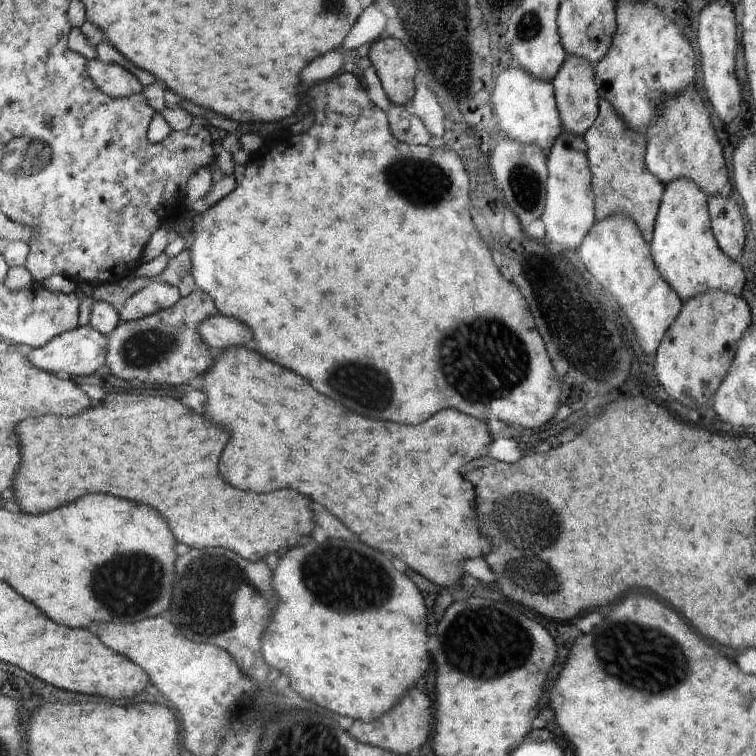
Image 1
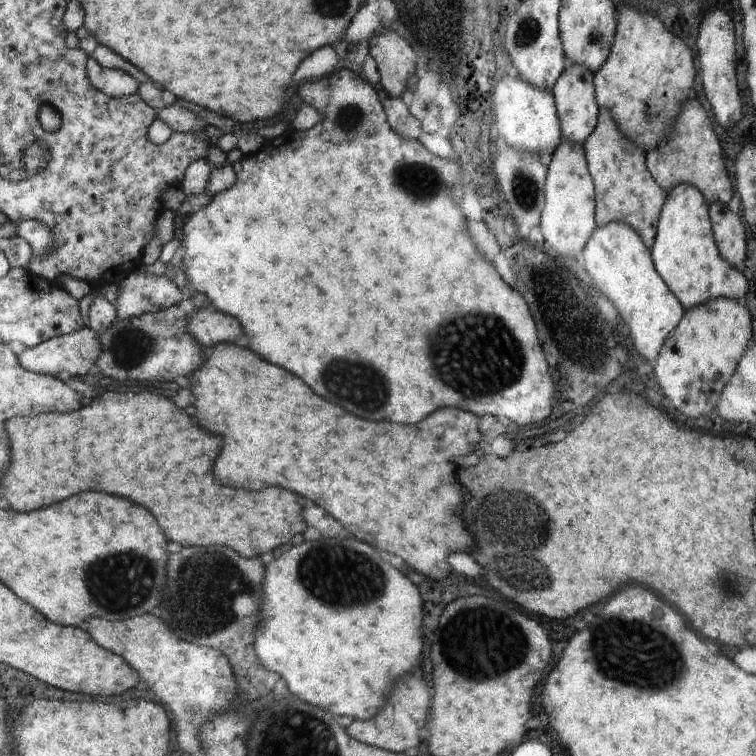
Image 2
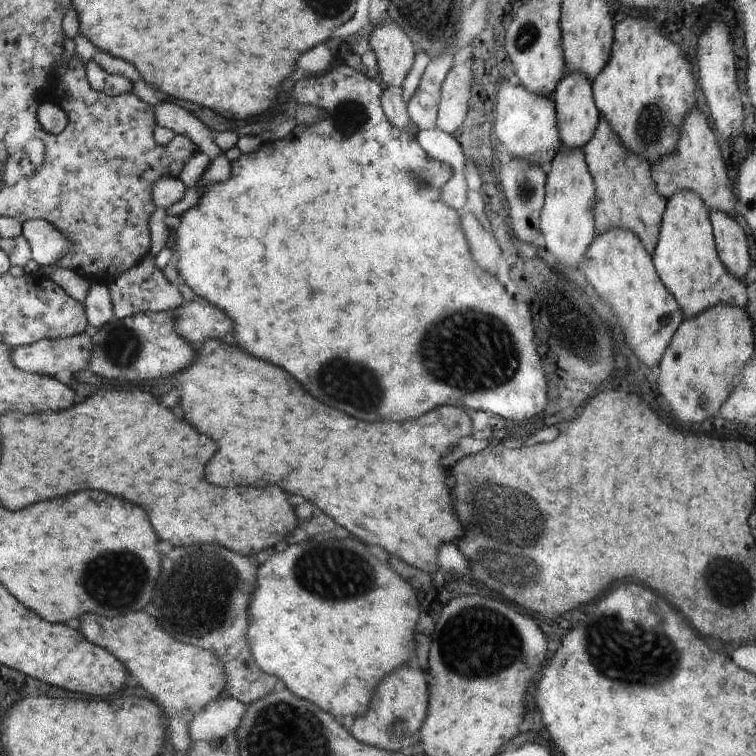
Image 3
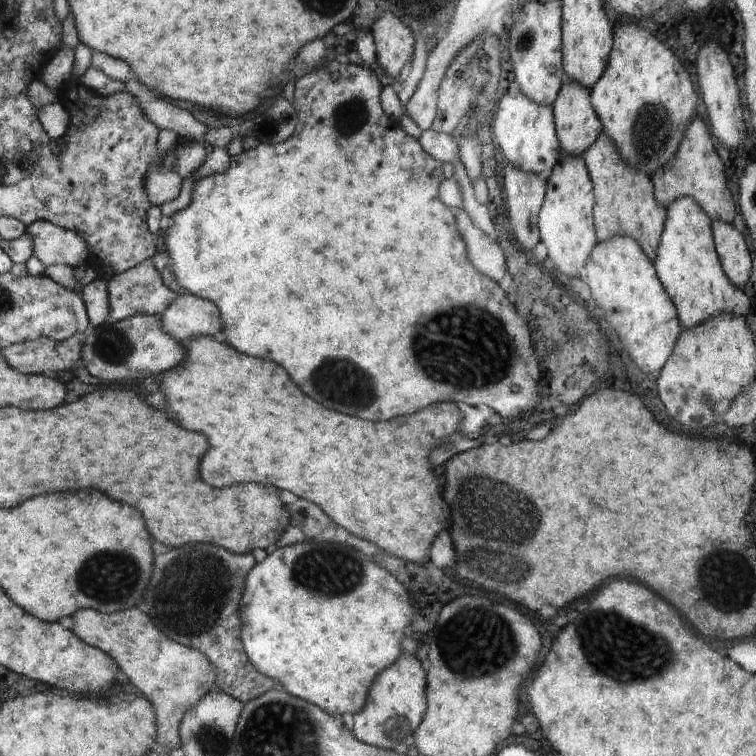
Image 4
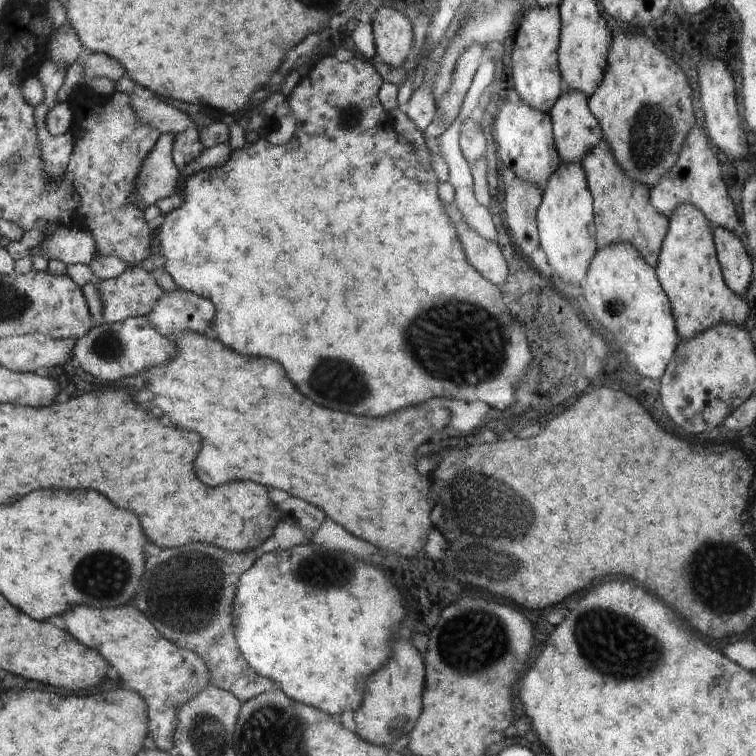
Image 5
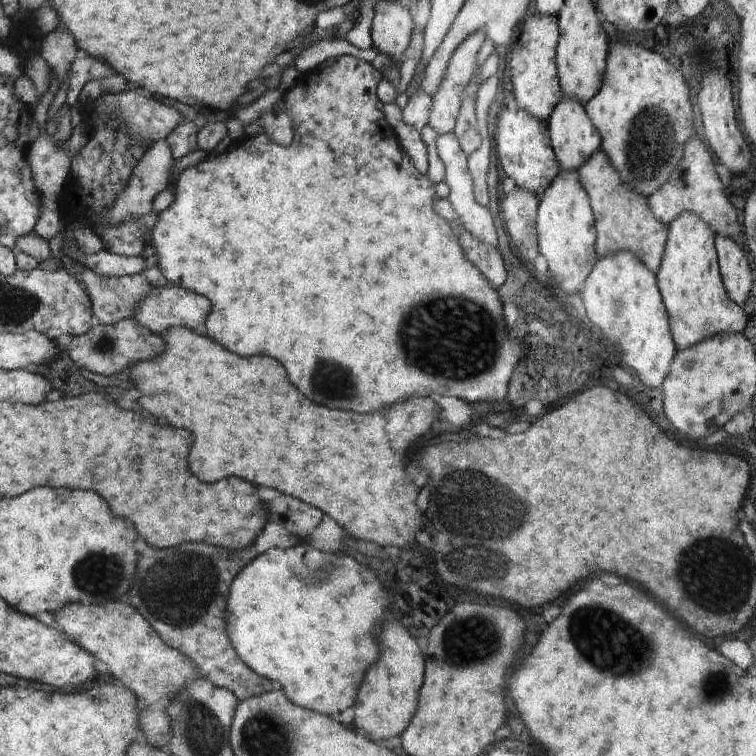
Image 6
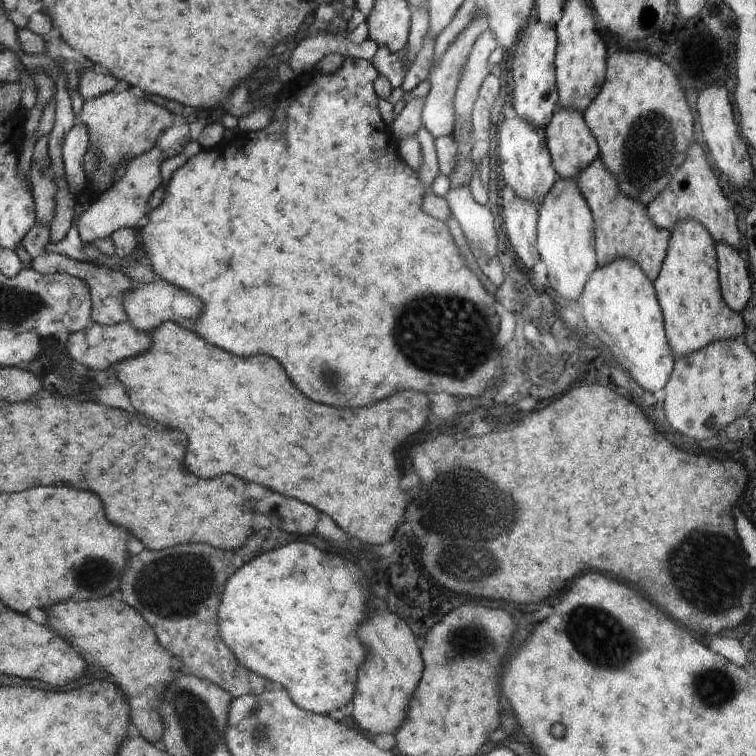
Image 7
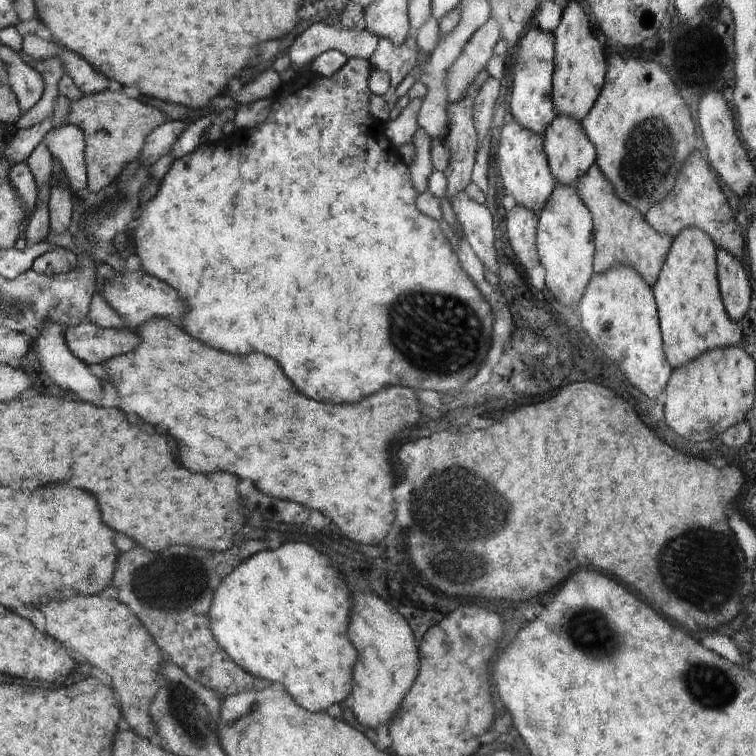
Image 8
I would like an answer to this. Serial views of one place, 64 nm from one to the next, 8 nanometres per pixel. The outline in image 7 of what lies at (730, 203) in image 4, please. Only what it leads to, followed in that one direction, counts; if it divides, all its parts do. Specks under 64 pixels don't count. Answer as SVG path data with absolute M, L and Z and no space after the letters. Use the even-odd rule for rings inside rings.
M692 140L687 146L685 159L672 174L670 184L652 200L650 206L646 207L648 208L648 216L656 226L668 230L670 233L676 228L676 224L686 220L696 220L708 230L716 243L724 242L724 244L738 250L742 234L736 224L736 214L730 208L728 199L720 187L722 182L723 177L716 177L716 172L714 169L712 170L706 159L702 146Z

